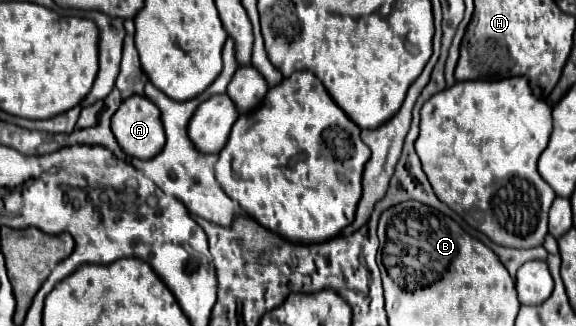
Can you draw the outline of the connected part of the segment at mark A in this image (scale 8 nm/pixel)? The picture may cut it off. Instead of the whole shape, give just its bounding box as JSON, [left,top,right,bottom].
[111,96,165,158]

